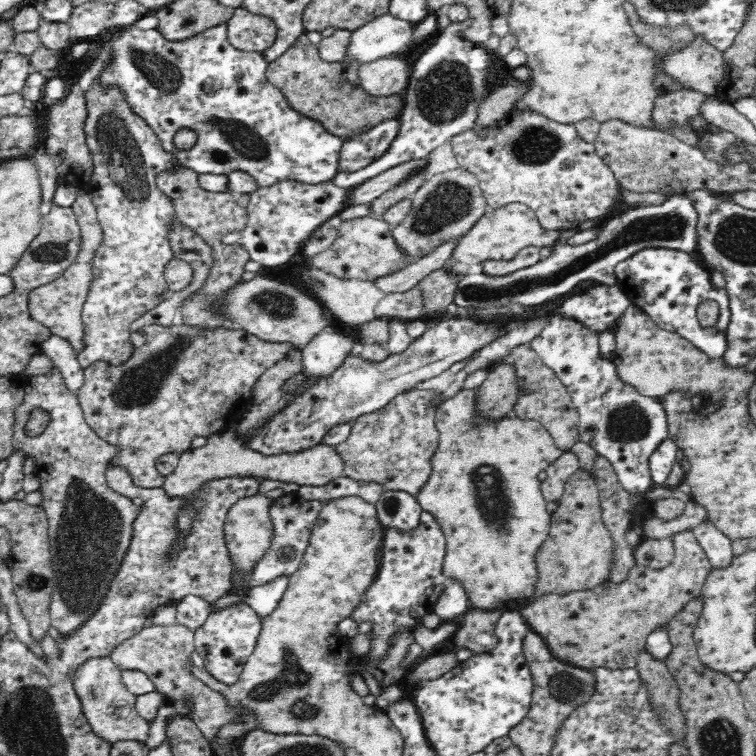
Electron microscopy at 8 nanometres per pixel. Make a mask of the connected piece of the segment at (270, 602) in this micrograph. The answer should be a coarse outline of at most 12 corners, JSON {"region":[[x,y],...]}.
{"region":[[288,575],[253,586],[242,600],[258,615],[268,614],[280,600]]}

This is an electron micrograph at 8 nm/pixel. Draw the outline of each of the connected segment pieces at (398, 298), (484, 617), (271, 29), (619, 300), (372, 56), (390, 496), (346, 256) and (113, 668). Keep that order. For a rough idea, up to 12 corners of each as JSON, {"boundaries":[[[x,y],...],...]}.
{"boundaries":[[[422,290],[386,293],[376,318],[423,319]],[[470,606],[453,639],[457,648],[479,653],[498,642],[502,610]],[[235,9],[228,42],[261,53],[276,38],[268,17]],[[617,284],[594,286],[556,312],[598,333],[632,305]],[[390,13],[352,32],[344,61],[362,64],[403,53],[415,22]],[[385,490],[375,502],[384,528],[408,530],[423,511],[413,494]],[[371,215],[342,221],[318,270],[372,282],[409,260]],[[109,656],[74,677],[92,730],[146,742],[149,722]]]}

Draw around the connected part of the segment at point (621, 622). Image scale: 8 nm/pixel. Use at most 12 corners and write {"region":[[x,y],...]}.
{"region":[[693,531],[667,568],[639,565],[520,606],[553,655],[635,668],[713,570]]}

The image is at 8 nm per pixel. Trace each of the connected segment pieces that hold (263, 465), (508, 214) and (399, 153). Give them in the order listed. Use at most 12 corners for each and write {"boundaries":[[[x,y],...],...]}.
{"boundaries":[[[233,431],[183,452],[162,490],[240,476],[320,486],[343,474],[330,443],[266,455]],[[522,203],[488,209],[461,237],[446,266],[461,275],[486,259],[544,249],[544,229]],[[436,33],[404,90],[388,152],[356,187],[474,130],[502,83],[486,46]]]}

